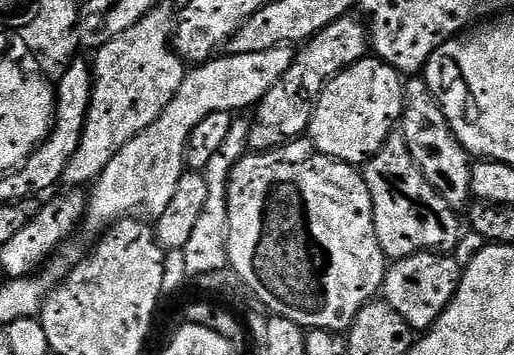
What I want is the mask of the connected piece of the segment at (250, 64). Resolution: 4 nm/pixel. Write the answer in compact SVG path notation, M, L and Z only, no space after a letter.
M286 42L275 44L270 48L260 48L255 52L234 50L231 53L231 56L215 55L213 58L191 67L187 71L180 90L172 98L172 102L168 102L168 106L160 114L160 118L156 118L156 122L152 122L144 131L132 137L114 155L112 162L108 162L108 166L93 185L94 193L89 193L84 228L95 234L101 233L107 226L129 217L126 216L129 212L134 212L137 208L142 207L146 207L154 218L160 218L164 214L164 210L168 210L168 202L172 202L172 194L176 194L176 186L180 182L183 172L187 171L186 152L190 147L190 135L196 130L196 126L200 126L200 122L204 122L204 118L208 118L208 114L212 114L216 110L242 110L245 109L242 108L245 104L257 105L262 96L268 94L268 90L272 90L272 86L276 86L276 82L280 82L280 78L288 70L288 66L292 66L296 55L295 49Z

